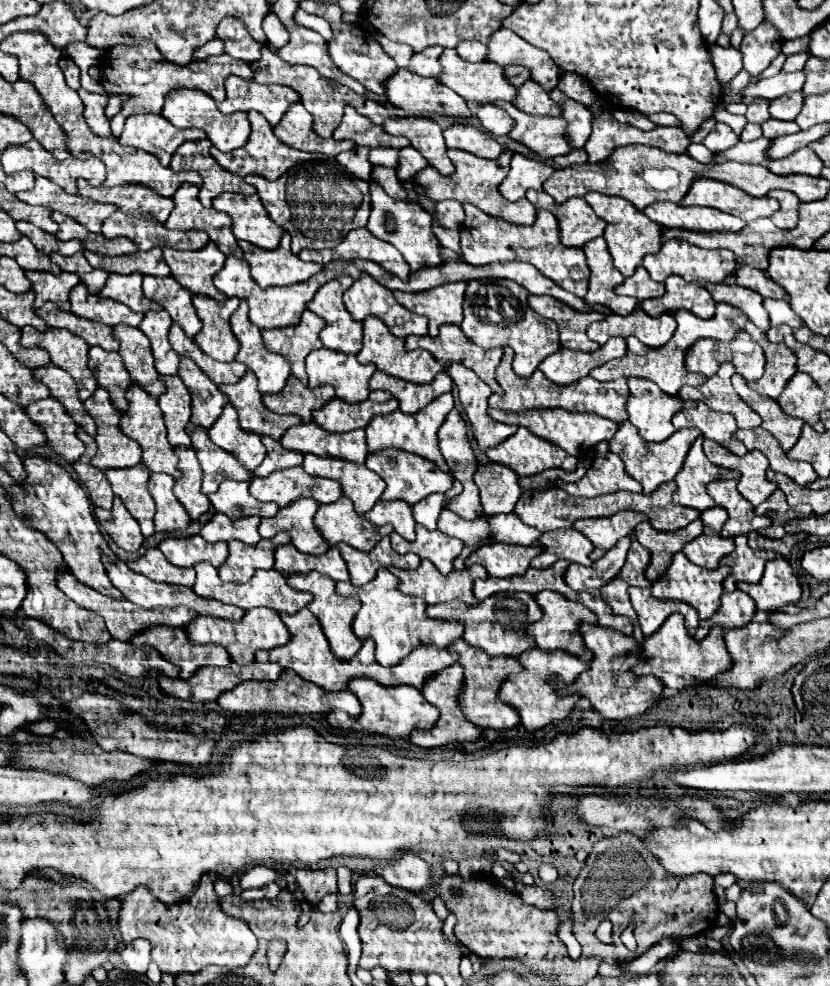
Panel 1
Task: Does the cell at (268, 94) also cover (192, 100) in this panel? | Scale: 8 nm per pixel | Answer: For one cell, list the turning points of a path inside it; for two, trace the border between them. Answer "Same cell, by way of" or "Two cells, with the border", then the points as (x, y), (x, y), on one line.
Two cells, with the border (217, 104), (218, 109), (222, 113), (224, 113), (224, 115), (231, 116), (232, 113), (237, 112), (244, 112), (247, 114)

